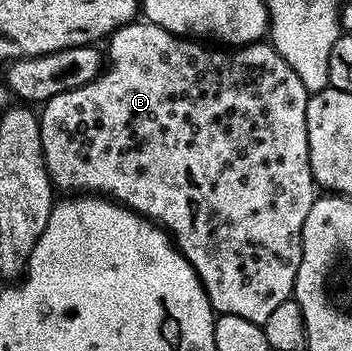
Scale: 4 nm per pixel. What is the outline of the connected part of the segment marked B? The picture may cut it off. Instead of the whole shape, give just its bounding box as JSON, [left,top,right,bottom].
[38,22,317,325]

